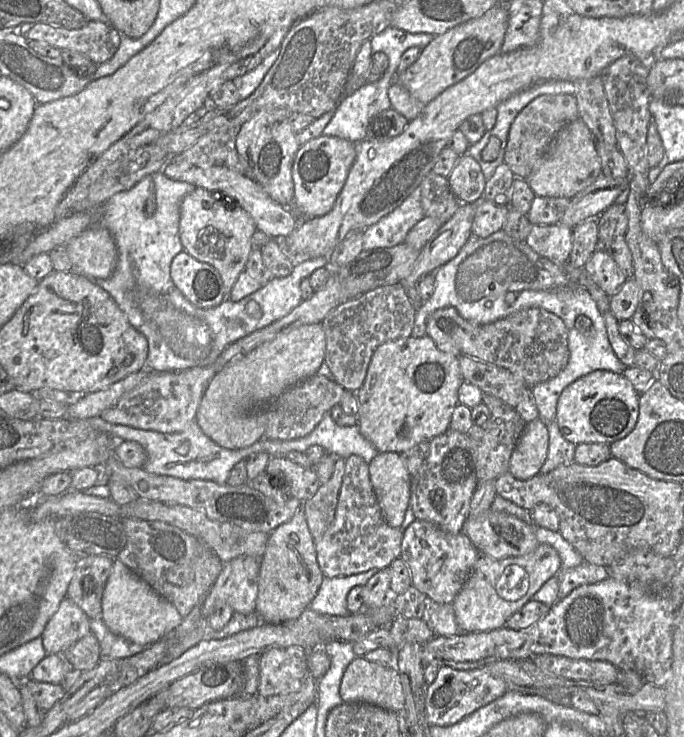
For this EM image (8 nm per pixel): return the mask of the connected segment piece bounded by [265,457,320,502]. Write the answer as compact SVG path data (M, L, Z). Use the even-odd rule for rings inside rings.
M271 457L265 472L270 476L276 474L283 476L289 487L289 496L301 502L310 499L320 486L313 466L304 468L286 457Z

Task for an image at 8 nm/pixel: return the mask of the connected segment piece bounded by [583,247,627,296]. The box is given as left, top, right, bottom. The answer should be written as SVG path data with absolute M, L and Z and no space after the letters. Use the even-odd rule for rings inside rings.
M601 247L593 252L583 269L608 296L615 294L627 279L607 250Z

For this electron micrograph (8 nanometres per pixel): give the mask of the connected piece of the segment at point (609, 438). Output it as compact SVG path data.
M595 370L568 385L561 393L556 421L562 436L569 442L612 444L627 436L635 427L639 414L639 396L623 374Z

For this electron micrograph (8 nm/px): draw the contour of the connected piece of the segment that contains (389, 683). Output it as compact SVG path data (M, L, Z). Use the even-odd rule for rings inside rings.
M356 656L346 668L340 685L340 696L344 703L364 702L396 713L405 708L405 693L395 664L371 662L363 656Z

